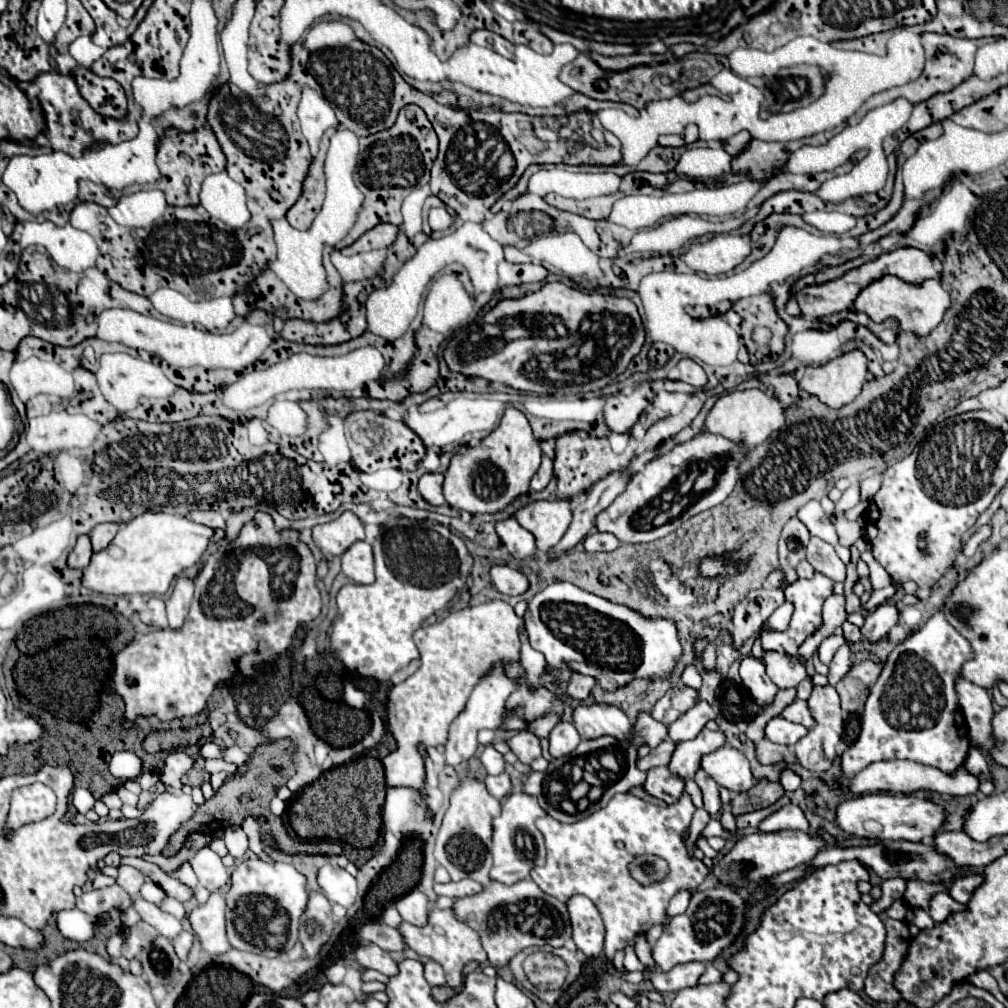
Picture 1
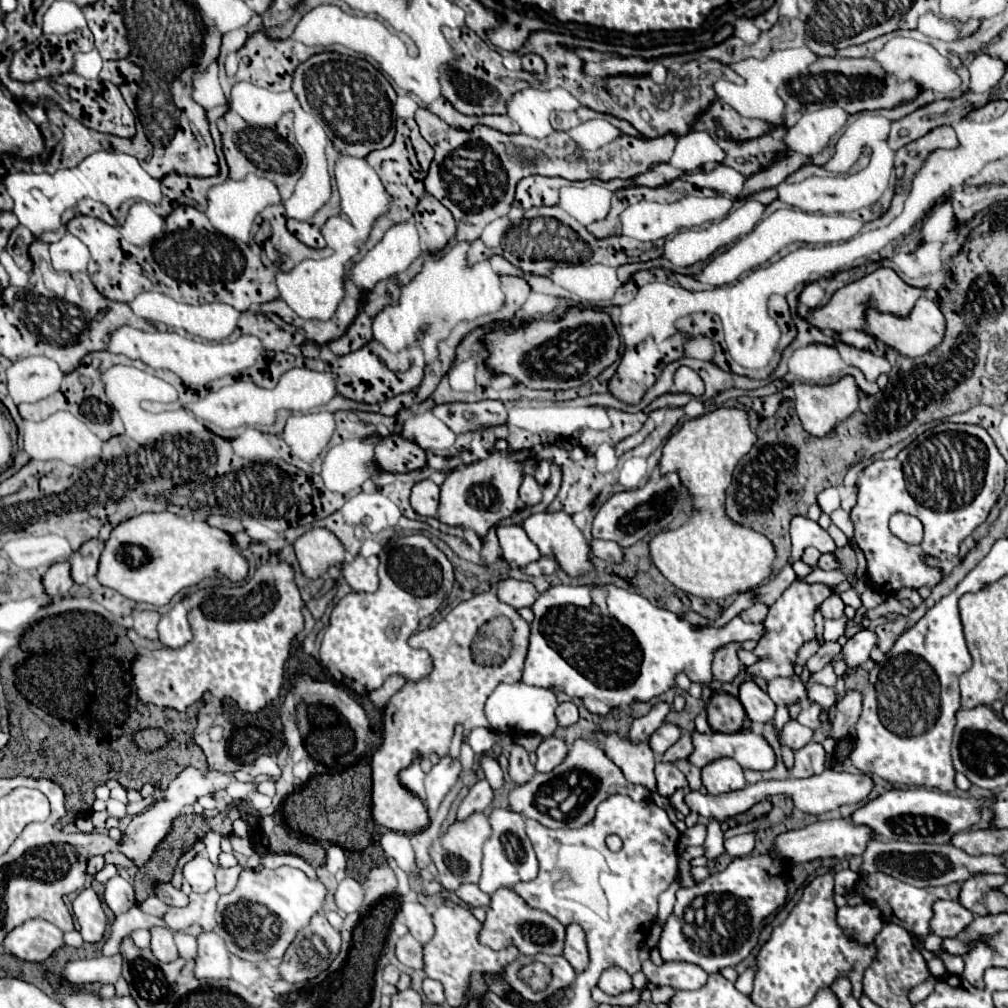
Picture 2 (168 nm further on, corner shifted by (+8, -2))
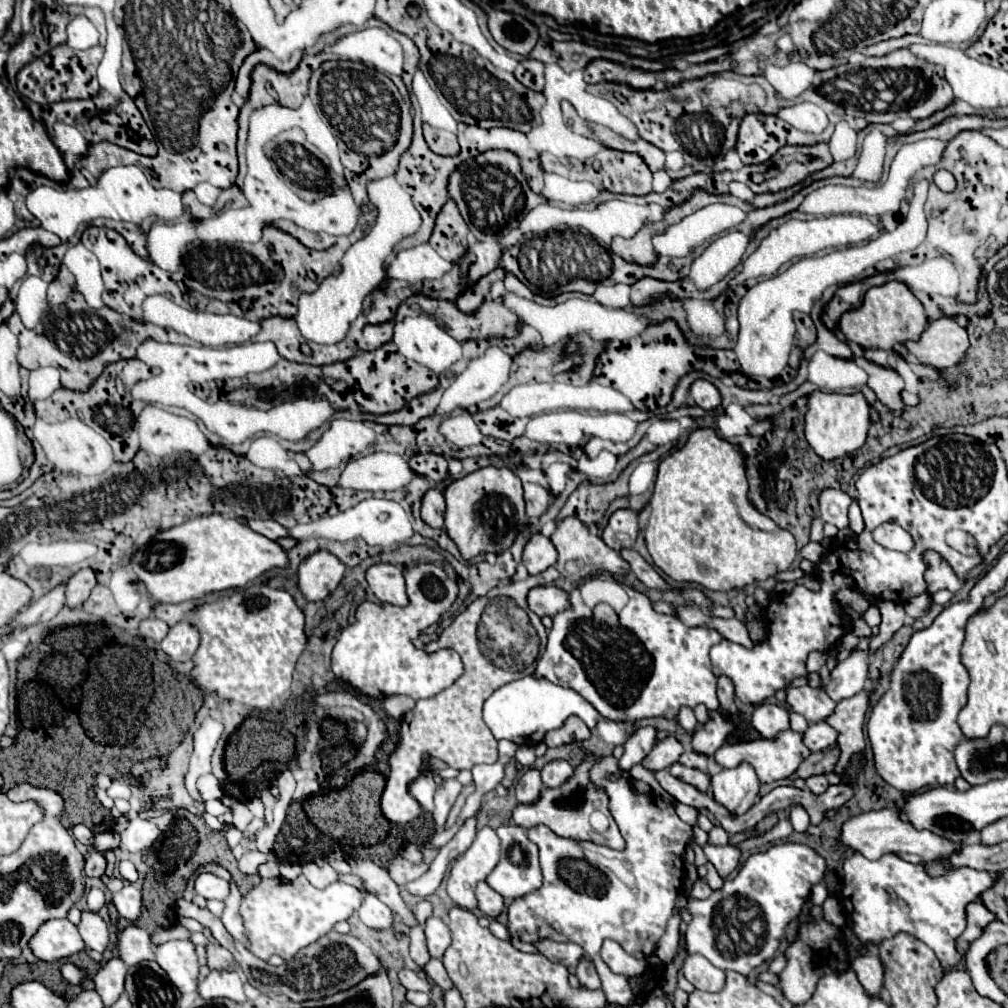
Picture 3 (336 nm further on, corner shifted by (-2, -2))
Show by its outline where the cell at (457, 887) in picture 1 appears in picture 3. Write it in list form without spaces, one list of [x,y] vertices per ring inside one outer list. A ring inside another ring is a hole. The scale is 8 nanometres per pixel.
[[[485,881],[477,885],[477,899],[479,899],[479,909],[483,911],[483,915],[487,915],[489,919],[495,919],[497,915],[501,915],[503,897],[497,891],[493,891]]]

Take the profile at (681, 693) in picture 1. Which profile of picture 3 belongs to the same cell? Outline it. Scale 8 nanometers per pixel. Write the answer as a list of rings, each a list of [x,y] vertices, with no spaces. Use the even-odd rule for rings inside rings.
[[[653,727],[637,729],[629,737],[629,741],[623,745],[625,747],[625,753],[619,759],[619,767],[623,771],[631,771],[633,765],[637,765],[637,763],[641,763],[645,759],[645,755],[651,751],[653,743],[655,743],[655,729]]]

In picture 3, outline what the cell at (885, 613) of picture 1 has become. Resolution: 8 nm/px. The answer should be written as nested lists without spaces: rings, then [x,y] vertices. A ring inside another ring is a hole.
[[[853,651],[845,661],[841,661],[833,671],[825,687],[825,693],[833,699],[847,699],[857,695],[867,683],[869,651]]]

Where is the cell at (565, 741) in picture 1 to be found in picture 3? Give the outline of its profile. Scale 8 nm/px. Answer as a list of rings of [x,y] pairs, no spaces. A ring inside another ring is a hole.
[[[551,761],[541,769],[541,781],[545,787],[561,787],[573,775],[573,767],[567,761]]]

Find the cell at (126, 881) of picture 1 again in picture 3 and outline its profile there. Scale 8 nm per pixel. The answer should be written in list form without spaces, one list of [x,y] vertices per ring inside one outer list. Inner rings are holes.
[[[127,883],[119,893],[113,893],[113,905],[117,907],[119,917],[135,923],[141,917],[141,891]]]

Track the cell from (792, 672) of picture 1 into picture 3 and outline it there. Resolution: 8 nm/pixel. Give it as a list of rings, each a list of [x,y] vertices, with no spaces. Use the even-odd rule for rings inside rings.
[[[809,685],[787,689],[787,705],[791,705],[791,711],[803,715],[809,723],[819,723],[835,711],[835,701],[827,697],[825,691],[813,689]]]

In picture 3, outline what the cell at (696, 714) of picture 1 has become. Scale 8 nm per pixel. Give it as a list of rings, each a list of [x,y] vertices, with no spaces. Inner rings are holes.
[[[665,737],[663,741],[659,741],[653,749],[651,749],[651,753],[643,759],[643,767],[645,769],[649,769],[649,771],[661,771],[661,769],[667,769],[667,767],[671,767],[673,763],[677,763],[679,761],[679,757],[681,757],[681,753],[683,753],[683,745],[675,739],[675,737]]]

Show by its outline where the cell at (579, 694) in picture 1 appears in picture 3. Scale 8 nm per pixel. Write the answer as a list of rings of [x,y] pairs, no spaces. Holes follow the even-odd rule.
[[[569,717],[565,721],[565,725],[561,729],[555,729],[555,731],[549,731],[545,735],[545,745],[549,747],[561,747],[561,745],[567,745],[567,743],[573,743],[573,741],[583,741],[583,739],[589,739],[591,733],[587,729],[587,725],[579,719],[579,717]]]

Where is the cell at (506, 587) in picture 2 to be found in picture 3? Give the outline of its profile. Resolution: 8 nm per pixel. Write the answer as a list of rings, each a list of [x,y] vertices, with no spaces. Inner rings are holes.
[[[541,585],[529,591],[529,609],[539,617],[555,617],[559,611],[571,607],[569,593],[555,585]]]

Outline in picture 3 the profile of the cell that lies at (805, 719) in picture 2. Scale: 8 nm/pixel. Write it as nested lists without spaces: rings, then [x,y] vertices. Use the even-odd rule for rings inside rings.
[[[867,685],[855,697],[839,701],[835,713],[829,719],[825,719],[833,729],[839,731],[841,753],[839,753],[839,759],[833,769],[833,773],[837,773],[837,775],[841,775],[845,771],[849,759],[855,753],[861,753],[865,749],[863,721],[865,721],[865,711],[869,707],[869,697],[873,695],[873,691],[875,691],[875,687]]]

